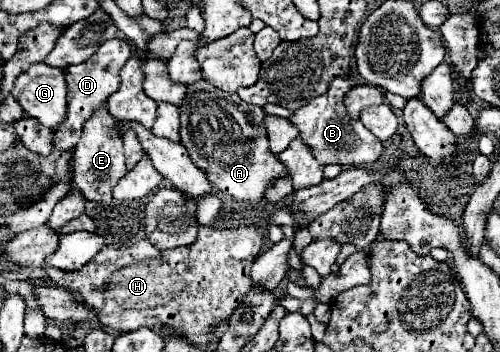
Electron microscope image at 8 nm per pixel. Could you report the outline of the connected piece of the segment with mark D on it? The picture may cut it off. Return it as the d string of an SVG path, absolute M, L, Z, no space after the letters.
M113 38L113 40L103 42L89 60L85 60L83 64L77 64L77 66L69 66L65 70L65 74L67 74L67 116L57 128L53 128L53 146L55 148L73 152L73 148L77 146L77 140L83 132L85 120L89 116L93 116L93 112L97 112L97 108L103 108L107 98L113 92L117 92L117 88L121 86L119 70L127 64L129 58L131 58L129 44Z

